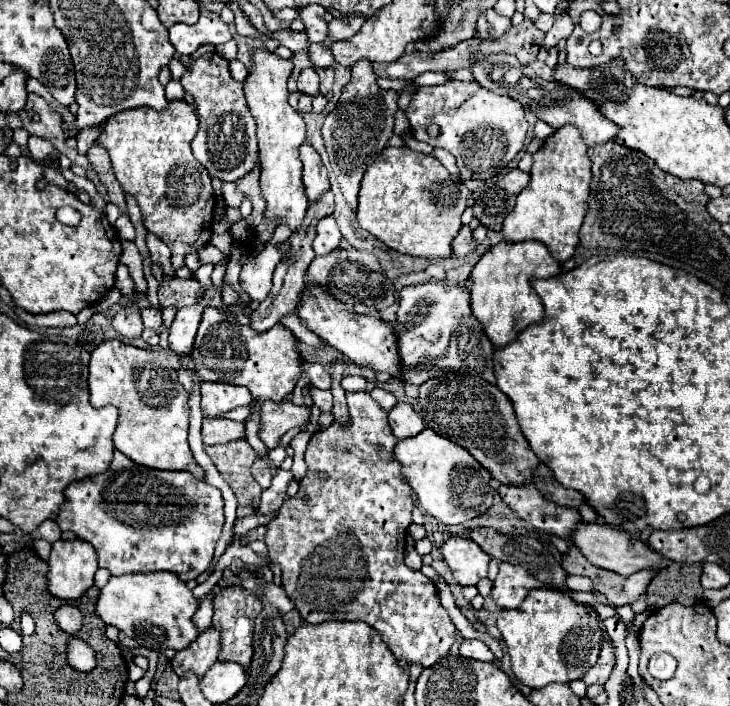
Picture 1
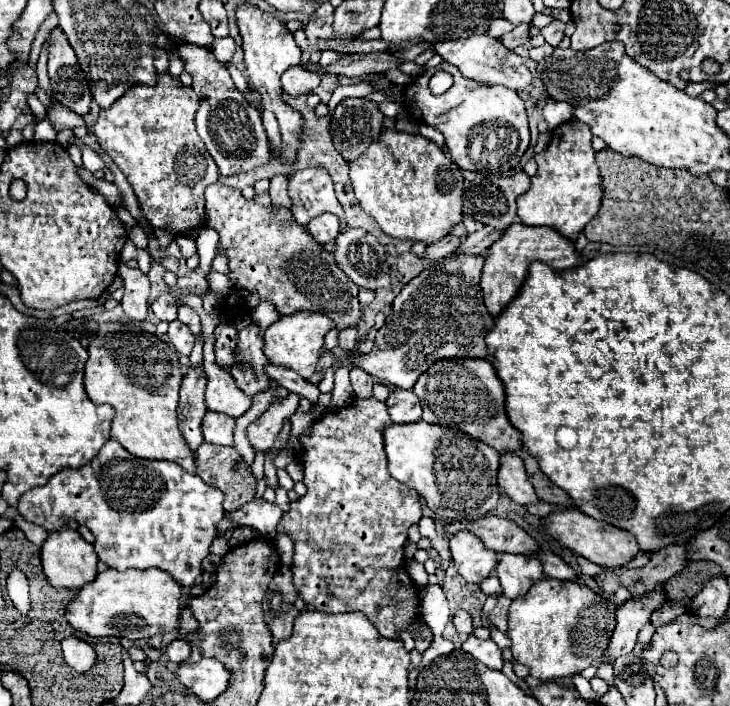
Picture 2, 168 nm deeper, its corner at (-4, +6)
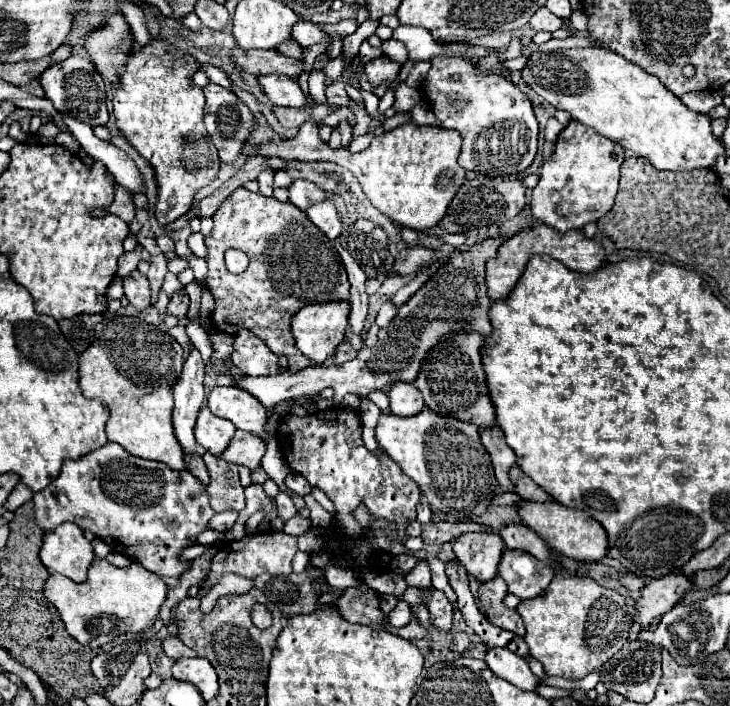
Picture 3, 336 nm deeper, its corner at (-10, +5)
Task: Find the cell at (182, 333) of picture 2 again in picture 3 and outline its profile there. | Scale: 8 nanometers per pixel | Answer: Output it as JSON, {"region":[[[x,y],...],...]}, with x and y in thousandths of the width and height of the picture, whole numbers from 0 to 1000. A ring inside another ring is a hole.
{"region":[[[263,494],[260,506],[252,514],[252,525],[238,545],[238,582],[236,582],[236,602],[238,616],[252,639],[252,644],[279,644],[282,639],[266,627],[266,593],[271,588],[271,579],[277,576],[282,559],[277,548],[277,537],[282,531],[282,517],[271,500],[271,494]]]}

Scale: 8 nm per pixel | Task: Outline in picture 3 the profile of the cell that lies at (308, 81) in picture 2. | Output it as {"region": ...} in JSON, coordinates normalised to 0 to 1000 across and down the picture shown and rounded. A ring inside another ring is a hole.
{"region":[[[362,106],[353,109],[353,120],[359,132],[370,140],[370,146],[378,152],[414,152],[419,146],[411,120],[403,118],[397,109]]]}

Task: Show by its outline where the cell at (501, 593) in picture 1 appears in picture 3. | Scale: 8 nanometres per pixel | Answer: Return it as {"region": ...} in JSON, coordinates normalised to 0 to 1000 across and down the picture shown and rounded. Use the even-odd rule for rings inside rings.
{"region":[[[693,778],[682,800],[682,814],[693,823],[696,837],[718,851],[732,848],[751,831],[759,806],[718,780]]]}

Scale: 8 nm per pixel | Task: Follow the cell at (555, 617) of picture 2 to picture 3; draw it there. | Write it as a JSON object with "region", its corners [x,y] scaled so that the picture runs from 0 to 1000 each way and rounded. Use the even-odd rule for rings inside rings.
{"region":[[[762,812],[751,834],[710,857],[710,868],[721,885],[718,908],[732,933],[737,933],[748,956],[797,962],[825,945],[860,908],[866,874],[858,846],[841,834],[822,831],[808,817],[773,817]]]}

